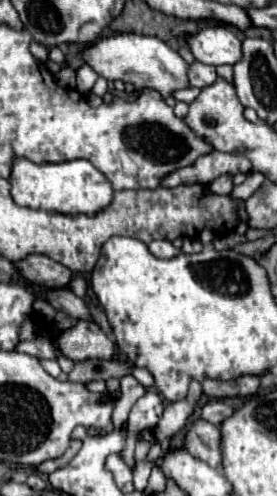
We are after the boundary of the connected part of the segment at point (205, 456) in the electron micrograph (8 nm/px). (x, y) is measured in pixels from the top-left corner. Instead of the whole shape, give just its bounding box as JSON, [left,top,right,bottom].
[184,419,220,467]

